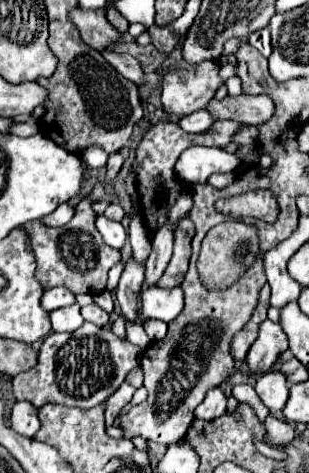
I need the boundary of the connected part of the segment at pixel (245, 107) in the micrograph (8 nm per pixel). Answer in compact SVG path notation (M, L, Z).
M237 95L237 97L223 97L223 99L211 99L205 107L215 115L215 119L233 119L247 125L259 125L271 119L275 105L271 97L267 95Z

